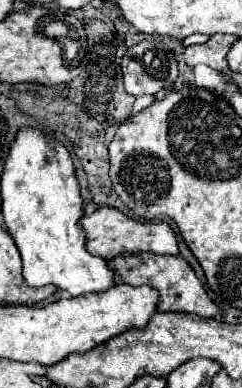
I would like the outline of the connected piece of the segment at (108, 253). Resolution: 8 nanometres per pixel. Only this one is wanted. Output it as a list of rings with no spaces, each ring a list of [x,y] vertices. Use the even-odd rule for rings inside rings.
[[[99,207],[95,213],[85,215],[81,219],[81,225],[87,235],[87,249],[93,255],[99,255],[103,259],[113,259],[117,255],[133,255],[133,253],[143,253],[143,251],[153,251],[153,253],[169,253],[169,255],[179,255],[177,249],[177,237],[171,231],[171,227],[165,221],[153,221],[153,223],[139,223],[125,213],[121,213],[115,207]]]

